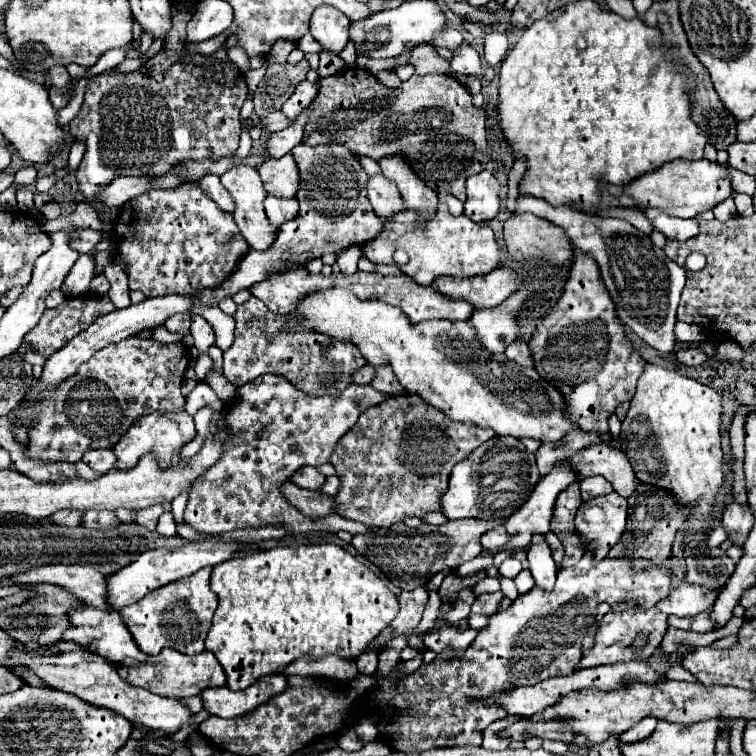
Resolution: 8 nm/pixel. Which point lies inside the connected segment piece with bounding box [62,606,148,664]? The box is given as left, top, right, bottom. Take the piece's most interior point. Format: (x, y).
(103, 633)

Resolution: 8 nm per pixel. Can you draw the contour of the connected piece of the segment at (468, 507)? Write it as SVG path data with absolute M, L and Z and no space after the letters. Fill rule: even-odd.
M492 438L476 448L466 460L454 466L448 490L442 496L442 514L448 520L460 518L502 518L512 516L530 496L538 482L536 458L516 438Z

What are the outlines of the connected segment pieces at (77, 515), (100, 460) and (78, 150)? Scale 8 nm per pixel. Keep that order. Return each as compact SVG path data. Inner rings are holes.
M62 510L62 512L56 512L54 516L50 516L52 522L66 524L66 526L78 526L80 524L80 518L82 518L82 512L80 510Z
M90 450L82 460L96 472L106 472L114 468L114 462L116 462L112 450Z
M74 140L71 145L69 157L68 157L68 166L71 169L76 170L80 165L80 162L83 159L85 153L85 144L84 142L78 142L78 140Z

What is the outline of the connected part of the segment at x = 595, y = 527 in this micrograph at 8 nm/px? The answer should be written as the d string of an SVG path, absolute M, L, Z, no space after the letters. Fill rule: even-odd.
M616 492L602 498L584 502L576 512L576 532L586 540L588 550L596 552L596 558L604 558L608 550L624 534L628 518L628 502Z

